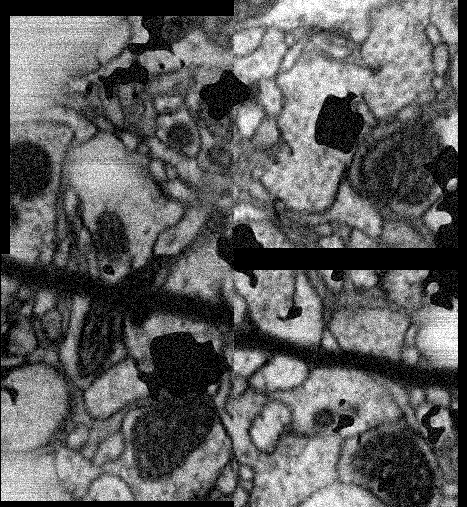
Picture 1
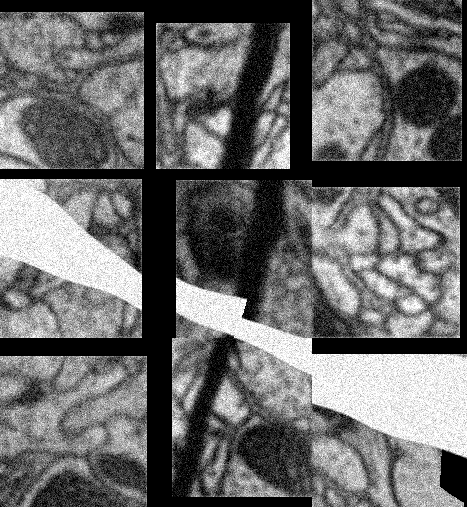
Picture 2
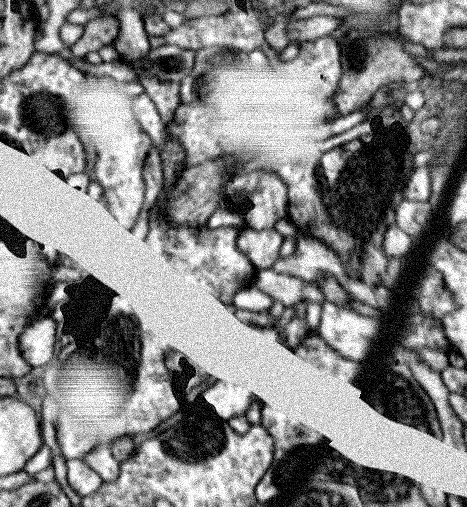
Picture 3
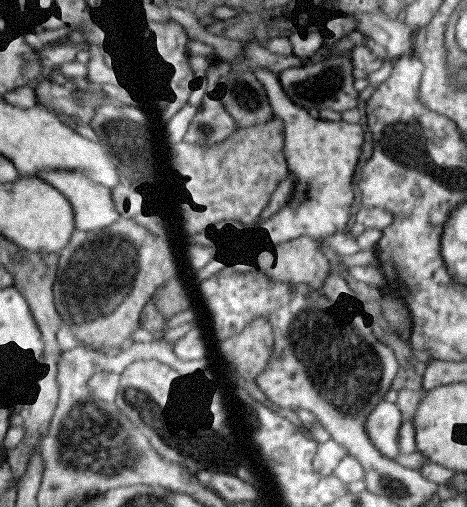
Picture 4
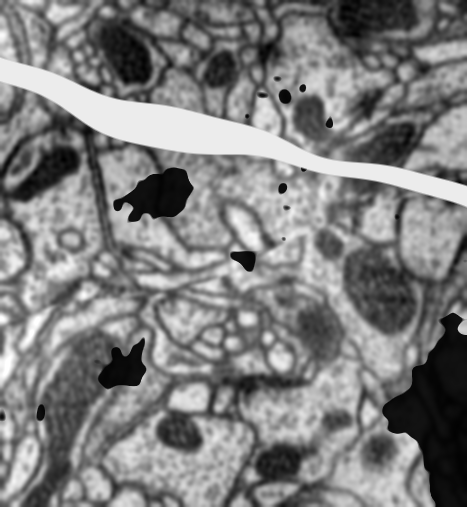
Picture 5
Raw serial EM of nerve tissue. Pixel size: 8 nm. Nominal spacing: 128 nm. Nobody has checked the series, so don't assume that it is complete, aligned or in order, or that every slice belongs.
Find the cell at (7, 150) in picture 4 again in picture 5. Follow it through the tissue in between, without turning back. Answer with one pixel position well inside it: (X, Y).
(460, 139)

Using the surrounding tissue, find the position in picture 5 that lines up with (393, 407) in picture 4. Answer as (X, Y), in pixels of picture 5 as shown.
(29, 431)

